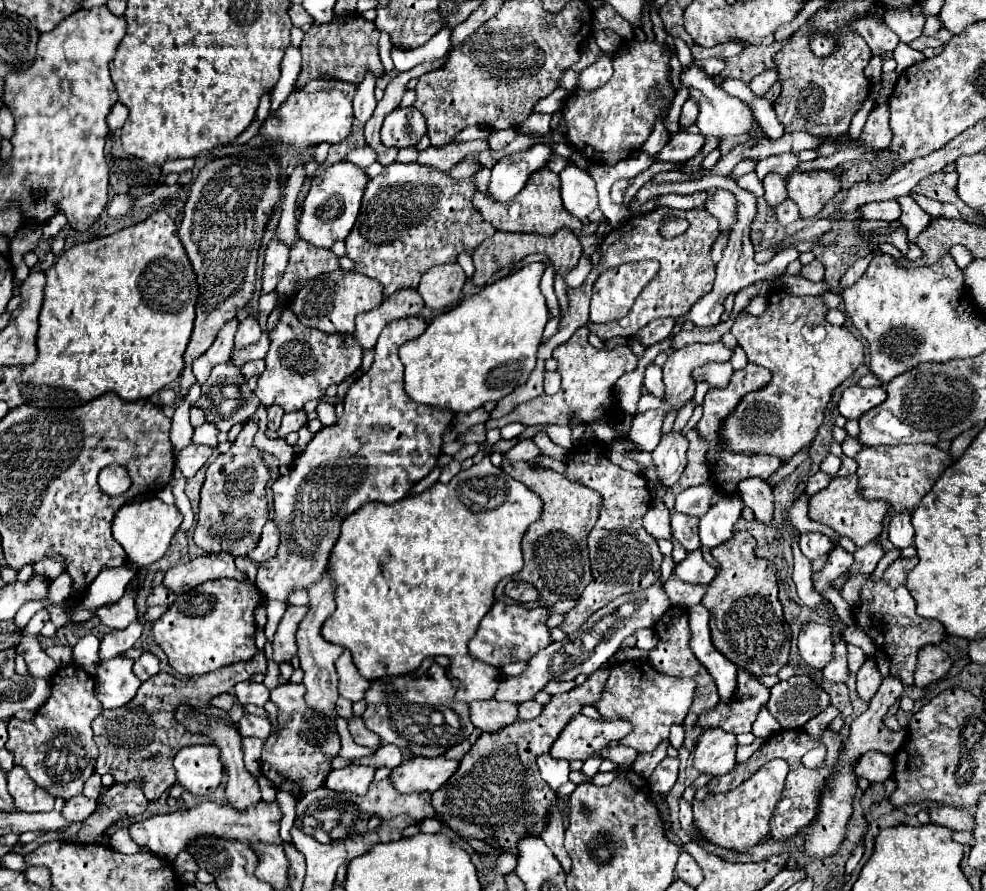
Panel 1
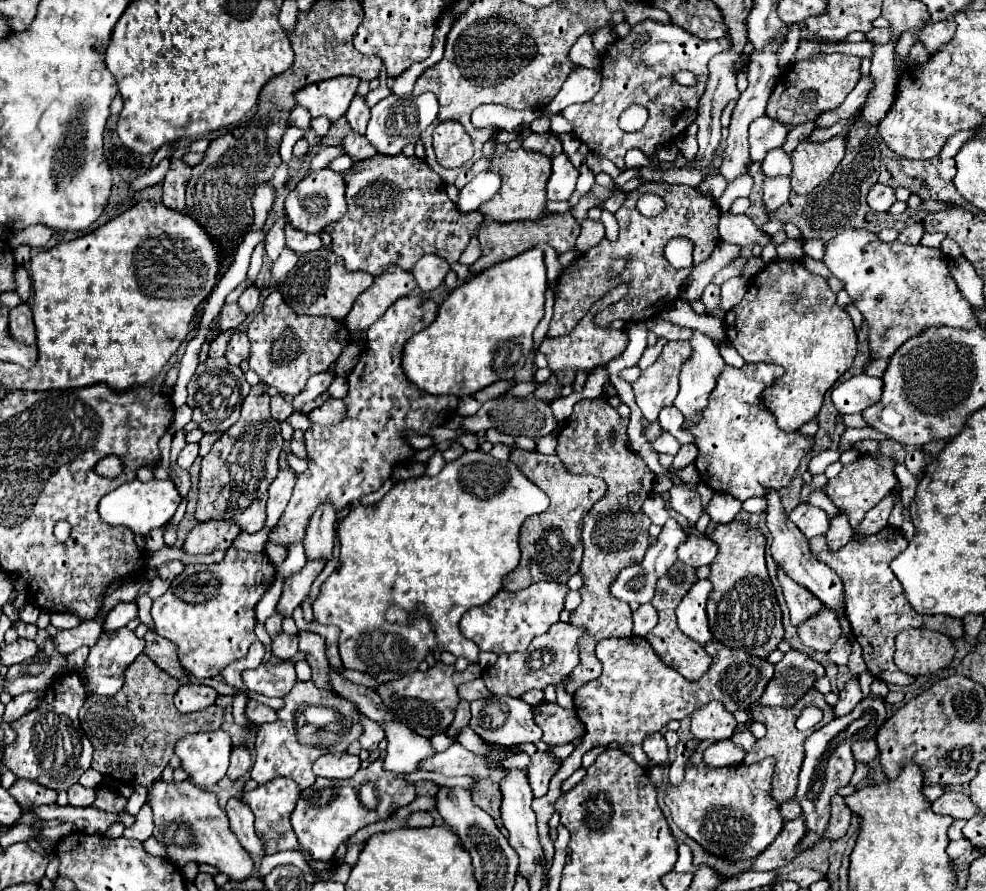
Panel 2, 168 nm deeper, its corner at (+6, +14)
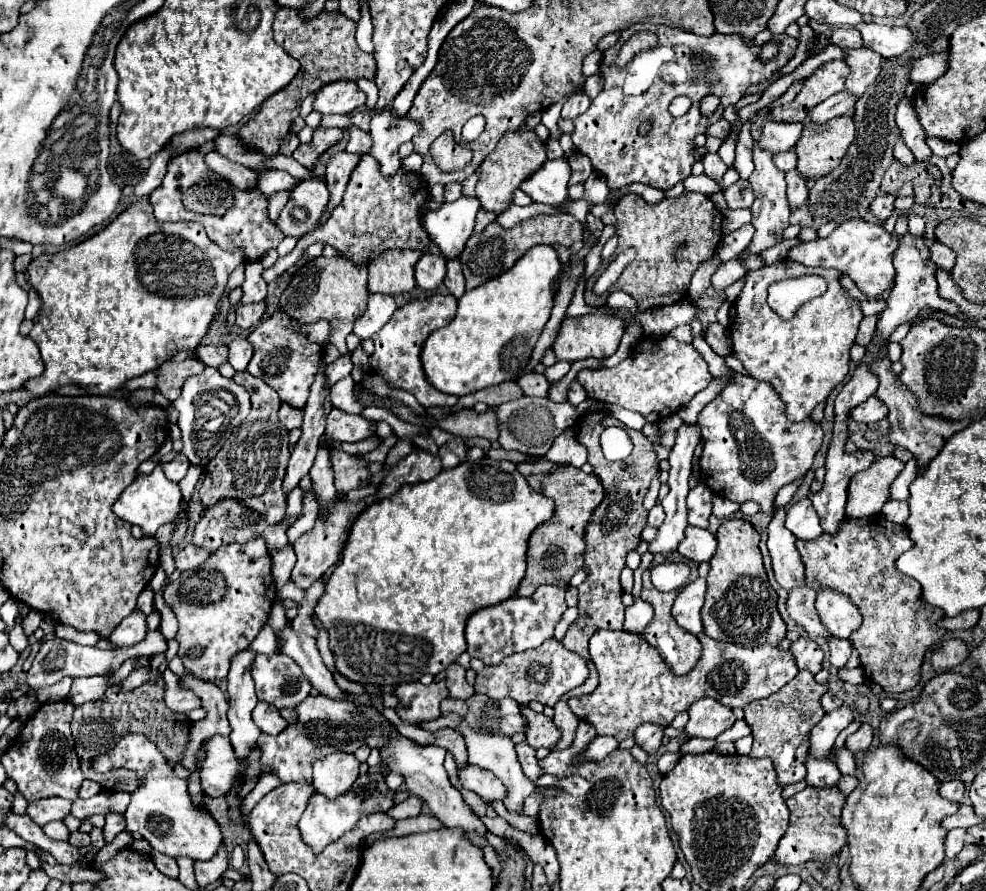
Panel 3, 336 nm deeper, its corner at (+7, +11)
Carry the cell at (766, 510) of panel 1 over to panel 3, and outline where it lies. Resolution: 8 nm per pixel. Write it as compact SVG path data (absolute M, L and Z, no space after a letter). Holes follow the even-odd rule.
M831 589L817 593L817 613L833 637L849 637L861 625L859 609L843 595Z

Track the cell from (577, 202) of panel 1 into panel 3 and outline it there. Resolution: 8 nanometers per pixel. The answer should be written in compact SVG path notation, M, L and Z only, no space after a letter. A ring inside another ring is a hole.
M565 157L545 161L541 169L531 173L527 181L523 181L523 187L519 187L523 193L527 193L535 203L545 205L559 205L567 199L567 183L571 177L571 169Z

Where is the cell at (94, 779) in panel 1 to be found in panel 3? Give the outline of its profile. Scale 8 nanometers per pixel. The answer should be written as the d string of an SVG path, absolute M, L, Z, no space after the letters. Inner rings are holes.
M83 781L81 791L79 791L79 797L81 797L81 799L89 799L91 795L97 795L97 793L101 793L101 791L103 791L103 787L101 787L99 783L95 783L95 781Z

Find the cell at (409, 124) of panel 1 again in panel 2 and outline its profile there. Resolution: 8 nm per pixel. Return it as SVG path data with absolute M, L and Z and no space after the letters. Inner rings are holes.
M390 94L388 98L380 100L372 112L370 112L370 122L366 128L366 138L370 140L370 144L374 148L378 148L378 152L382 154L400 154L402 148L410 142L416 142L420 138L420 132L434 122L434 118L438 116L438 102L434 94L408 94L404 98Z

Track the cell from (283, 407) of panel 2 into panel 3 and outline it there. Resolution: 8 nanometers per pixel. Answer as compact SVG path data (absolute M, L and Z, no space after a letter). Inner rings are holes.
M281 405L279 409L279 419L281 423L287 427L287 429L295 429L295 427L301 427L303 423L303 413L299 409L293 409L291 405Z

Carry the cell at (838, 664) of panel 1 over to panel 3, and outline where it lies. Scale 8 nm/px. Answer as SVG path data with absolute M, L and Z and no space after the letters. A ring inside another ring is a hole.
M803 585L799 589L791 589L789 593L789 599L787 599L787 611L791 615L791 619L801 625L803 629L807 629L807 633L811 637L825 637L829 639L829 631L821 625L819 617L817 617L817 611L815 611L815 597L817 593Z

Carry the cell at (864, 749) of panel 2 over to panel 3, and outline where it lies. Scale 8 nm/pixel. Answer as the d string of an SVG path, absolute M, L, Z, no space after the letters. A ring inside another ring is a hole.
M861 723L859 731L847 737L847 749L849 751L867 751L873 739L873 729L869 723Z

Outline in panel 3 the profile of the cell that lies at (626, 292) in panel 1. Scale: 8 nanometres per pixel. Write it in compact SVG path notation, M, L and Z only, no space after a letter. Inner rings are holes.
M595 309L593 313L581 315L581 317L569 317L563 321L563 327L555 339L553 351L557 355L557 361L581 361L587 357L597 357L597 359L605 359L611 357L621 341L623 335L623 317L607 313L605 309Z

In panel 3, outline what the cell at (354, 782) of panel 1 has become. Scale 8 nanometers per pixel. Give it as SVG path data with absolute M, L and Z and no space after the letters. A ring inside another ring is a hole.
M331 753L313 765L313 785L325 797L339 797L359 777L359 761L351 753Z

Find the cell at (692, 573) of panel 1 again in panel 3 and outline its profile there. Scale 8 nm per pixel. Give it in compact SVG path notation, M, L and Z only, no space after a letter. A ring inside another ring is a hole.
M689 525L689 527L685 529L685 537L683 537L683 541L679 543L679 549L677 549L677 551L679 551L685 559L703 563L703 561L709 561L709 559L713 557L715 549L717 549L717 539L715 539L713 533L709 533L707 529Z

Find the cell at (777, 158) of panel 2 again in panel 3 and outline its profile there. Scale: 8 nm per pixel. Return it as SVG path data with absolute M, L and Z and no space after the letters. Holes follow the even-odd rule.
M795 151L775 153L775 155L773 155L773 161L775 161L775 165L777 165L781 171L791 171L791 169L797 167L797 153L795 153Z

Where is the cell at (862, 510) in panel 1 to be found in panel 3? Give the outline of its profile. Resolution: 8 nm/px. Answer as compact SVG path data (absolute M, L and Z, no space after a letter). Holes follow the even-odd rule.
M879 457L869 469L857 473L849 485L847 515L849 517L871 517L881 513L889 501L889 485L901 473L903 461L895 457Z

